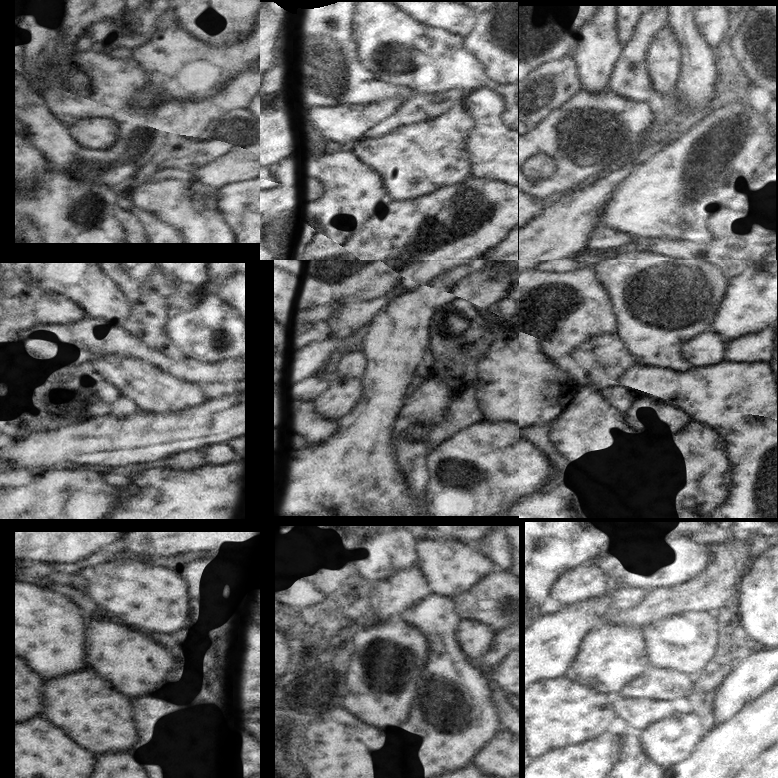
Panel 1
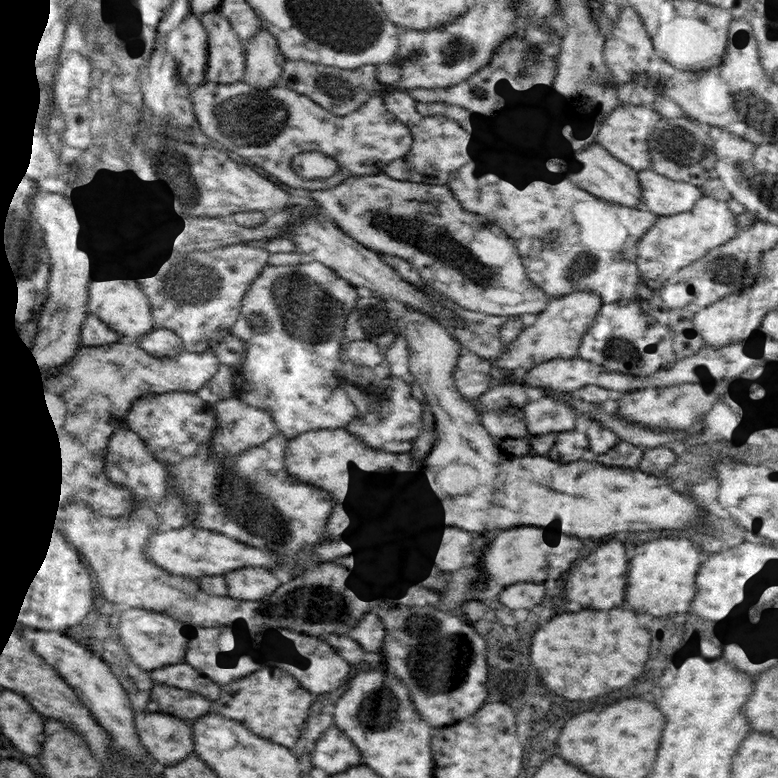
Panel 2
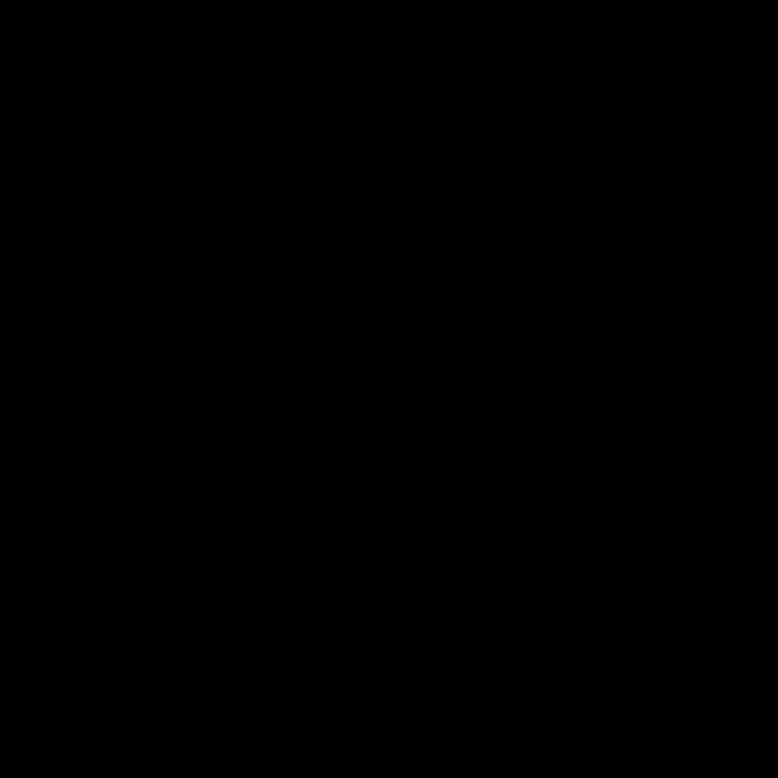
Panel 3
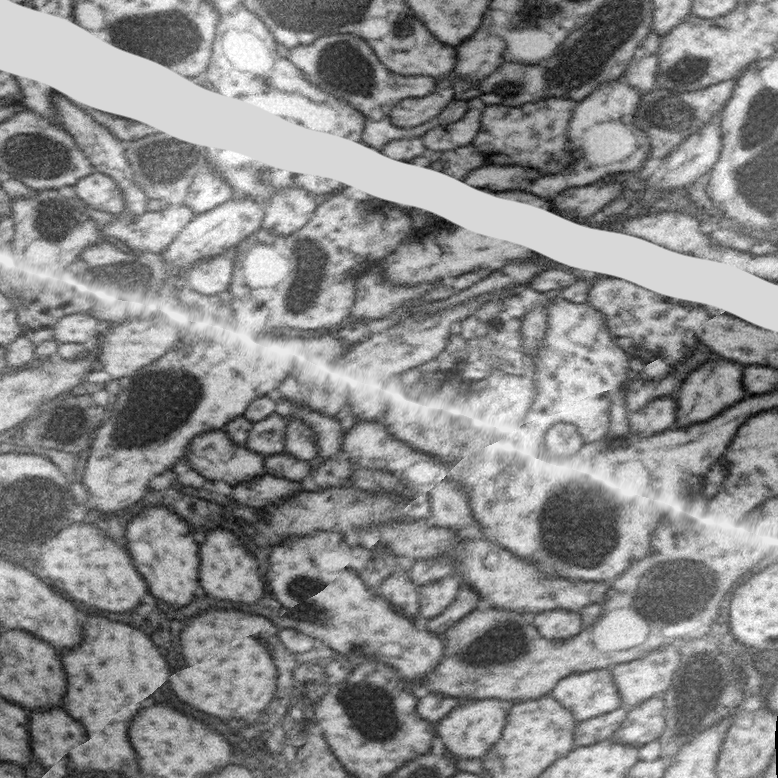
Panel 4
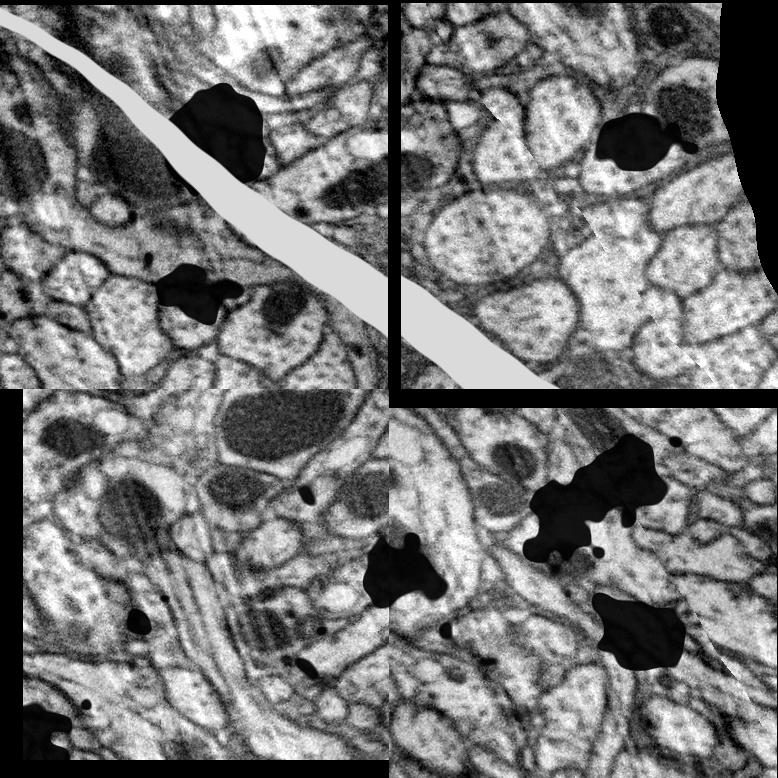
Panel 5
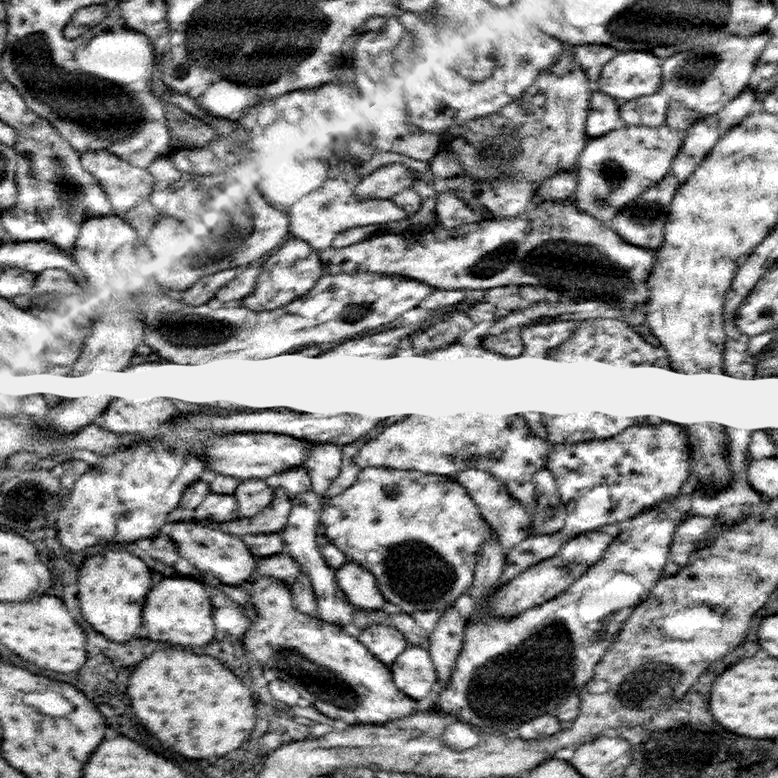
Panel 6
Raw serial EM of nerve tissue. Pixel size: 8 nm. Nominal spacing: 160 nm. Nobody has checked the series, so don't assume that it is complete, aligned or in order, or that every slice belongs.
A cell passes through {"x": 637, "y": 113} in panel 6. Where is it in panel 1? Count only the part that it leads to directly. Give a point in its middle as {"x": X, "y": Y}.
{"x": 710, "y": 16}

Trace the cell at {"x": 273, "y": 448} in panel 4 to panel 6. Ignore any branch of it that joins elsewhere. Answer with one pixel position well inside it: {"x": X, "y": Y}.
{"x": 217, "y": 508}

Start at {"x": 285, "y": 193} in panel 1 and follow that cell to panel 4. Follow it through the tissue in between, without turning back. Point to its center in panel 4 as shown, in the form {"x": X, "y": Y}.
{"x": 307, "y": 280}

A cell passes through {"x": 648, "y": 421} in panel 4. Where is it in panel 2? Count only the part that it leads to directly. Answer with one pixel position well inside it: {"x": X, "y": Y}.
{"x": 161, "y": 343}

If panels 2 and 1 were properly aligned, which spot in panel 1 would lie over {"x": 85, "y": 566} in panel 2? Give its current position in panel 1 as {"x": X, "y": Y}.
{"x": 744, "y": 577}

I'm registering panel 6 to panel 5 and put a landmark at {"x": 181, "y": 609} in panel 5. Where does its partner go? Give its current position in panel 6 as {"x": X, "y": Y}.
{"x": 152, "y": 306}

